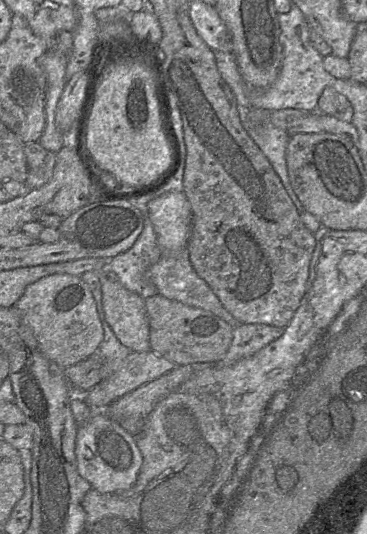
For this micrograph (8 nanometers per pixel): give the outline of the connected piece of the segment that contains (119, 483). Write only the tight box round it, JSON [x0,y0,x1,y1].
[75,410,142,493]

